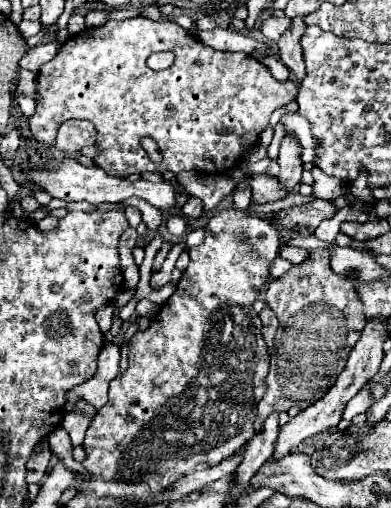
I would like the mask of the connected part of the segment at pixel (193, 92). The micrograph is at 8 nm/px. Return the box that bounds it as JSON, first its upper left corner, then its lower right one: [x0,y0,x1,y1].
[28,16,296,178]

